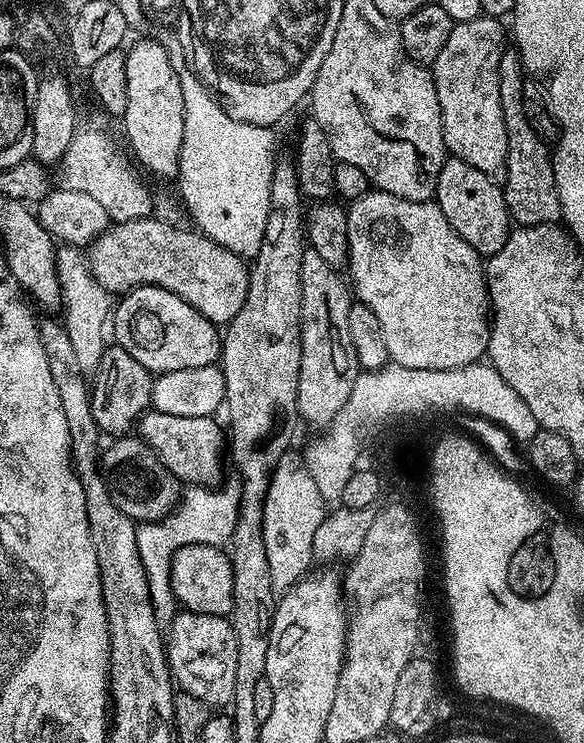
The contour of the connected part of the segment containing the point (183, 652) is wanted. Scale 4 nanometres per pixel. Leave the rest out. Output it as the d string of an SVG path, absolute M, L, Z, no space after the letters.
M177 611L166 628L168 669L179 691L194 694L210 706L231 705L234 670L238 663L238 642L228 616Z

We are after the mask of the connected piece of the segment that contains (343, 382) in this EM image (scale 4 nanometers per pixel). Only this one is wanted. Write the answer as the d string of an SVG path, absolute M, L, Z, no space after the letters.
M305 251L302 258L302 314L300 341L302 362L298 370L296 410L301 421L324 430L346 405L354 380L362 371L350 342L350 306L354 303L350 284L314 251Z

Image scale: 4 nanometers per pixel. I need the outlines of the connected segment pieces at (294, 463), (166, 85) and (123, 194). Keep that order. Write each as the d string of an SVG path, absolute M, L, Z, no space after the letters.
M295 450L285 452L272 472L264 499L266 562L270 562L270 578L276 593L287 592L297 580L308 575L314 564L314 534L318 526L322 526L325 515L326 503L318 492L317 484L310 478L303 455Z
M159 39L140 40L132 49L126 52L126 110L122 117L124 123L124 132L128 135L126 138L127 147L130 149L131 155L134 157L135 163L139 165L145 173L153 172L156 176L172 176L175 177L180 171L180 151L182 150L182 126L184 125L184 115L182 114L182 86L178 82L178 74L174 74L174 66L170 66L169 49L161 44Z
M73 83L70 86L70 96L75 103L80 104L74 114L74 135L70 140L69 149L66 150L66 154L63 155L62 160L58 165L58 171L60 176L57 181L58 186L66 190L79 190L84 194L90 196L101 203L102 210L106 211L109 221L113 223L120 223L122 221L136 221L143 217L149 216L153 213L152 210L152 196L140 178L141 173L137 168L137 165L133 162L133 159L129 156L125 145L114 136L113 128L110 123L113 124L114 118L107 112L93 108L92 110L88 105L82 104L82 100L87 98L87 87L81 83Z

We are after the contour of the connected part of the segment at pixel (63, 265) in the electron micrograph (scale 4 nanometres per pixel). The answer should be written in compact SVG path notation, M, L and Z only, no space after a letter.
M64 246L57 251L56 269L60 283L60 303L62 305L62 323L70 343L74 346L74 354L78 354L78 366L85 374L95 373L98 362L106 347L104 335L110 332L110 313L113 311L113 301L110 293L94 278L88 265L88 257L79 247Z

